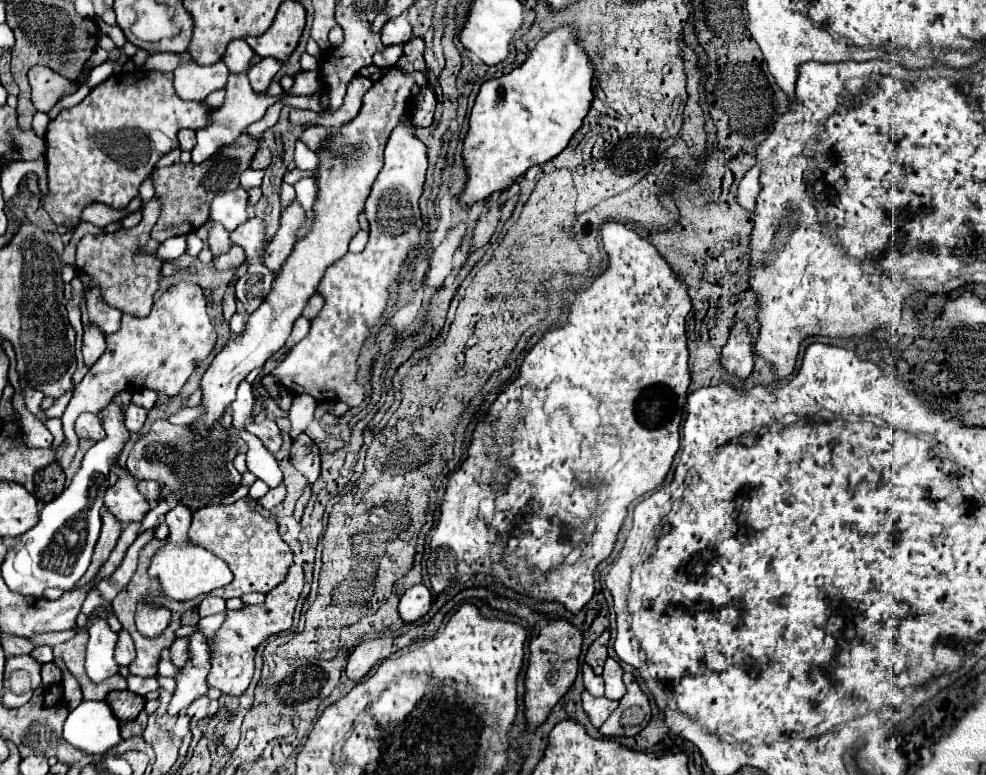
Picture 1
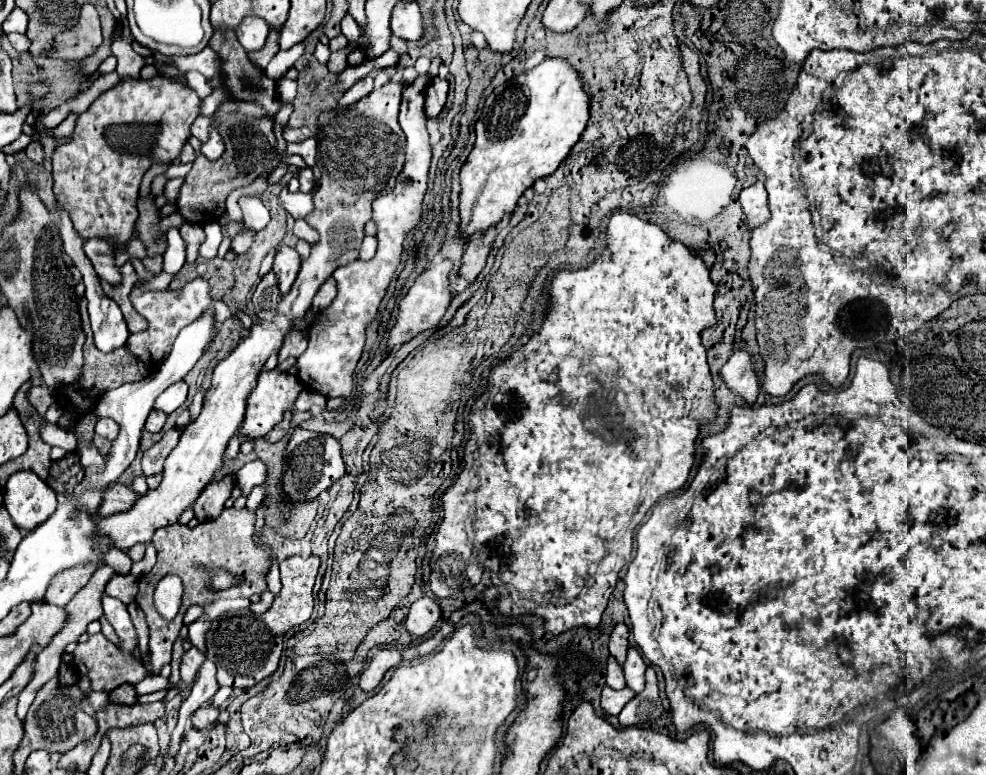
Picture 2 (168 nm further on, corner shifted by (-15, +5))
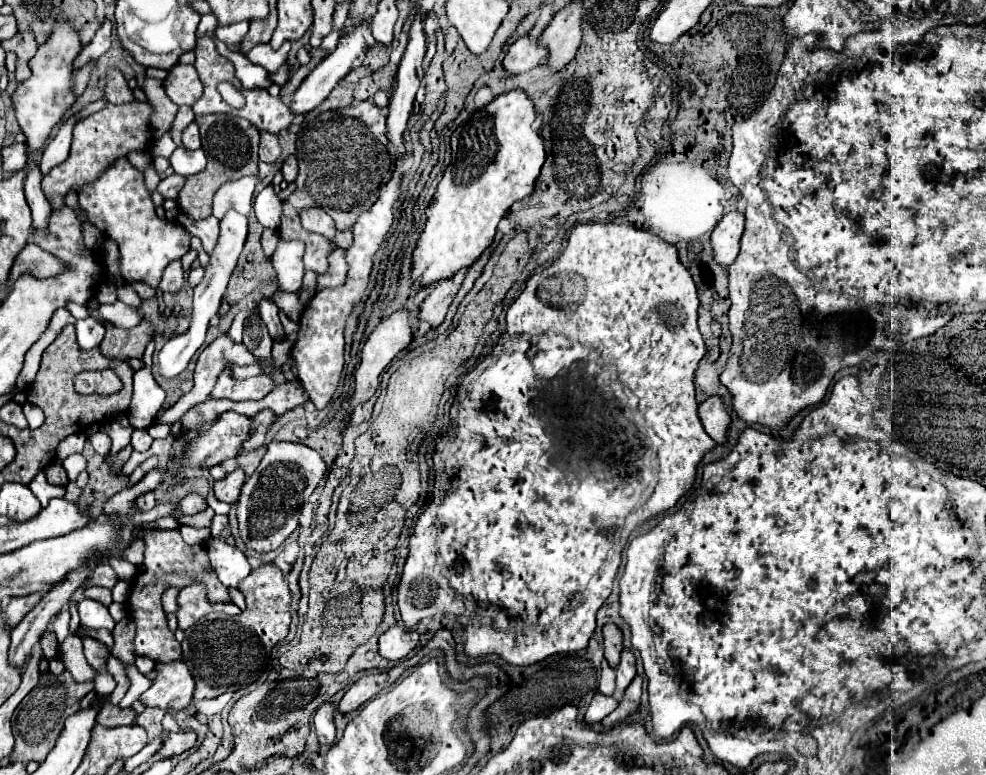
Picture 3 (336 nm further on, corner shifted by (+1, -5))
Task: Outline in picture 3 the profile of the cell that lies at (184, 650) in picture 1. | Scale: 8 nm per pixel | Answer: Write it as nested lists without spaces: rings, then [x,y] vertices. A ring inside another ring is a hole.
[[[184,661],[156,663],[158,675],[152,681],[152,687],[140,697],[146,707],[162,707],[162,709],[184,709],[192,703],[194,679]]]

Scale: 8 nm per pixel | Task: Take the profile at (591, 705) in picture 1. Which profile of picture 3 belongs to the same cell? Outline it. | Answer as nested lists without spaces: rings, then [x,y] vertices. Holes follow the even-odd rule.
[[[596,693],[588,711],[586,711],[586,723],[588,725],[594,725],[594,723],[600,723],[606,715],[610,715],[614,709],[618,707],[618,699],[616,697],[606,697],[606,695],[600,695]]]

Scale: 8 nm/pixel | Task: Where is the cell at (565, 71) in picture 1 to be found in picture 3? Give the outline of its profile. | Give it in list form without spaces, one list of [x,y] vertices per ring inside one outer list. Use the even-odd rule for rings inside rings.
[[[514,89],[514,91],[498,95],[486,107],[474,111],[468,117],[466,125],[456,127],[452,137],[452,161],[446,167],[442,181],[438,183],[434,201],[426,209],[428,221],[414,249],[412,279],[420,283],[414,287],[424,287],[424,285],[430,285],[432,281],[448,279],[458,269],[470,267],[482,255],[482,251],[494,241],[498,221],[506,215],[512,203],[532,195],[534,181],[538,179],[546,159],[546,141],[540,135],[540,131],[534,129],[536,117],[538,117],[536,105],[526,95],[526,91]]]

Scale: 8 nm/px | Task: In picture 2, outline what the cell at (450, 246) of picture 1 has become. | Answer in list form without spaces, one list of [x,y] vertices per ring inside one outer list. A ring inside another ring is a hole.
[[[434,261],[434,263],[430,263],[430,265],[418,275],[416,283],[410,287],[410,291],[402,297],[402,301],[400,301],[400,305],[398,305],[396,325],[390,329],[390,335],[388,335],[388,345],[386,345],[388,351],[400,349],[404,343],[412,341],[416,335],[424,333],[426,329],[438,327],[440,319],[442,319],[444,313],[446,313],[446,307],[448,307],[450,301],[452,301],[450,279],[448,279],[450,269],[452,269],[452,263],[450,263],[450,261]]]

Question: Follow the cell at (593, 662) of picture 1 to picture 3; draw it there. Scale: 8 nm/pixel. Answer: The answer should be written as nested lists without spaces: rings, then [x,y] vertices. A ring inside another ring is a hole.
[[[606,625],[602,629],[602,633],[604,633],[604,657],[610,667],[616,667],[620,661],[620,651],[624,649],[622,647],[622,633],[616,625]]]

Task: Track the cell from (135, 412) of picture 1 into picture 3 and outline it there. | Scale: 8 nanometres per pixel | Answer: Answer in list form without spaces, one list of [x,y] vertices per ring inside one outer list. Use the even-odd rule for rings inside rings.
[[[136,429],[132,433],[132,447],[134,447],[134,451],[146,451],[150,445],[152,445],[152,437],[146,431]]]

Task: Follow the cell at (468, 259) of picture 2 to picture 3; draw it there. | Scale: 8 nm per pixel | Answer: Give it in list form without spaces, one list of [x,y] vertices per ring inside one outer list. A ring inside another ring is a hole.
[[[460,269],[454,279],[452,277],[450,279],[442,279],[432,289],[432,293],[424,299],[424,303],[420,305],[418,317],[422,321],[428,321],[430,327],[438,327],[444,321],[446,311],[448,311],[450,303],[454,301],[456,293],[458,293],[458,289],[460,289],[460,285],[464,281],[464,277],[466,277],[466,269]]]

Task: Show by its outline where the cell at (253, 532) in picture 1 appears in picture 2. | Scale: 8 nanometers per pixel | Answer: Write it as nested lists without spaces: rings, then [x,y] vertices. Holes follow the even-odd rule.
[[[234,507],[224,509],[222,515],[212,519],[212,521],[198,523],[194,529],[190,529],[188,525],[174,523],[174,525],[168,525],[164,529],[156,531],[154,541],[156,541],[158,561],[150,573],[140,577],[140,591],[136,595],[136,603],[144,611],[146,623],[150,629],[150,659],[152,659],[154,673],[160,673],[160,667],[170,663],[172,645],[174,645],[176,637],[180,635],[182,617],[190,605],[206,605],[206,603],[220,599],[220,597],[222,599],[252,597],[252,595],[260,595],[262,591],[268,589],[264,577],[268,573],[268,567],[272,565],[270,547],[264,543],[262,543],[262,547],[256,547],[252,533],[254,533],[254,513],[248,509],[238,511]],[[212,569],[224,569],[228,573],[234,573],[236,577],[242,577],[242,581],[238,585],[224,589],[224,591],[214,591],[212,585],[208,585]],[[168,573],[178,575],[182,579],[182,585],[184,585],[182,607],[172,621],[166,621],[160,617],[160,613],[154,607],[154,599],[152,599],[158,581]]]

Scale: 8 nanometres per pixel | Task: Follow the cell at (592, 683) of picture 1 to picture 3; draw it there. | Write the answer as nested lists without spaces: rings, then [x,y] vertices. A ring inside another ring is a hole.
[[[606,661],[602,663],[602,673],[600,673],[600,685],[598,685],[598,691],[602,695],[614,695],[614,679],[616,679],[616,673],[612,667],[606,665]]]

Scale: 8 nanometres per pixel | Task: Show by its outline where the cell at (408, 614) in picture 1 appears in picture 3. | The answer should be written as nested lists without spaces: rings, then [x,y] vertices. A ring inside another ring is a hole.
[[[392,625],[380,635],[378,653],[388,661],[400,661],[418,645],[418,633],[414,629],[404,629],[402,625]]]

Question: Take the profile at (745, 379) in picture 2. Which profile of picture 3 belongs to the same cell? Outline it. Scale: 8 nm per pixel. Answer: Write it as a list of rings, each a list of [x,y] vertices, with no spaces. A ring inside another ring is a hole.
[[[714,395],[710,399],[706,399],[700,409],[698,409],[698,415],[700,415],[700,421],[706,429],[706,433],[718,441],[718,443],[724,443],[726,441],[726,429],[732,421],[730,417],[730,409],[728,405],[724,403],[724,399],[720,395]]]

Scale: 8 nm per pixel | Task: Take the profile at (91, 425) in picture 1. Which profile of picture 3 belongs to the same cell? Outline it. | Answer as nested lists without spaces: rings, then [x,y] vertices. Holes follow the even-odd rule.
[[[96,431],[94,435],[90,435],[88,441],[92,443],[92,447],[94,447],[96,453],[108,455],[108,451],[110,451],[110,437],[104,431]]]

